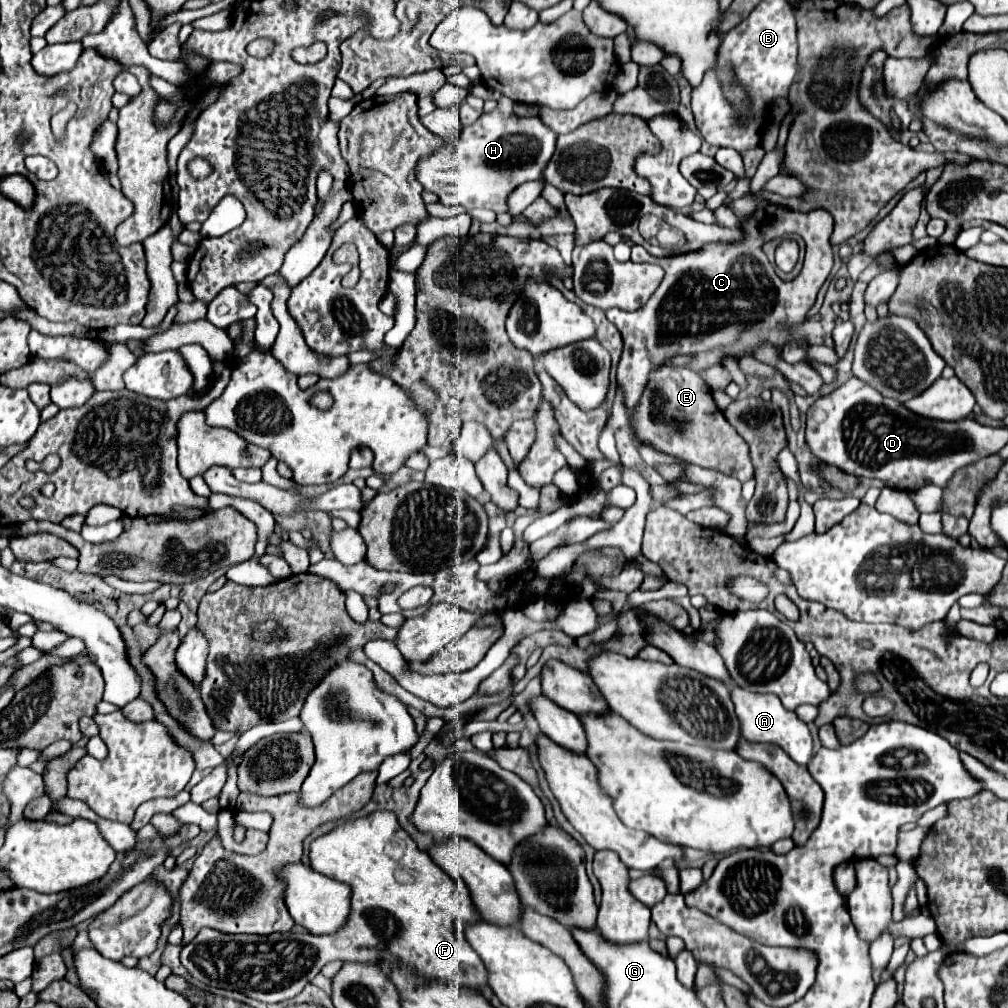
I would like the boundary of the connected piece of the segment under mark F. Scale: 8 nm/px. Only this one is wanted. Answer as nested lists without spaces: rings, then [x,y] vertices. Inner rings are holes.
[[[377,810],[369,816],[347,820],[345,824],[333,828],[331,832],[315,838],[309,846],[311,868],[345,882],[351,886],[351,912],[345,928],[327,934],[327,936],[309,936],[307,932],[287,932],[287,934],[269,934],[269,936],[249,936],[249,934],[223,934],[211,928],[203,928],[193,942],[185,944],[181,950],[181,962],[199,982],[243,992],[249,998],[261,1002],[283,1002],[295,998],[307,982],[319,974],[319,970],[331,962],[373,962],[373,960],[403,960],[413,966],[427,980],[457,980],[461,986],[479,988],[487,984],[487,970],[481,958],[465,940],[465,934],[457,932],[461,920],[475,922],[479,920],[477,910],[473,908],[467,886],[455,882],[447,876],[425,852],[417,848],[411,836],[399,826],[395,812]]]

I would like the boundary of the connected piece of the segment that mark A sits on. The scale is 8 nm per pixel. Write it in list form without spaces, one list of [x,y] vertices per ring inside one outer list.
[[[733,686],[731,688],[731,700],[735,704],[735,714],[741,720],[741,736],[749,742],[771,742],[781,746],[797,764],[807,766],[813,752],[813,740],[809,734],[809,728],[803,720],[797,718],[795,712],[789,712],[783,708],[781,700],[773,694],[757,694],[757,692],[745,692],[743,688]]]

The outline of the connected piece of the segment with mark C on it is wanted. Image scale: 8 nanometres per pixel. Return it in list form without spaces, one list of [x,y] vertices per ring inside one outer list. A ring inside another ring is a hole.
[[[761,202],[761,204],[765,204],[765,216],[757,216],[757,214],[749,216],[749,220],[743,222],[745,240],[739,240],[737,244],[707,244],[701,252],[677,254],[677,256],[667,256],[667,258],[655,258],[643,246],[633,246],[631,262],[659,264],[665,270],[665,278],[659,284],[659,288],[655,290],[655,294],[651,296],[651,300],[647,304],[643,304],[639,310],[635,310],[635,312],[625,312],[619,308],[607,310],[607,318],[617,326],[617,330],[623,336],[623,354],[617,364],[617,382],[621,384],[621,388],[625,392],[625,402],[629,408],[637,404],[637,400],[647,384],[649,370],[663,364],[665,358],[669,358],[673,354],[691,356],[695,352],[723,348],[725,344],[735,342],[739,338],[739,334],[743,332],[745,324],[751,324],[751,320],[763,320],[761,324],[757,324],[757,328],[799,324],[801,318],[805,318],[807,310],[815,304],[817,292],[833,268],[833,250],[829,244],[829,236],[833,232],[831,214],[823,208],[821,210],[817,208],[811,212],[795,212],[785,206],[773,206],[769,202]],[[787,232],[799,234],[807,244],[805,264],[803,264],[799,276],[793,278],[791,282],[783,282],[773,272],[773,266],[769,264],[769,260],[761,248],[769,238],[775,238],[775,236],[787,234]]]

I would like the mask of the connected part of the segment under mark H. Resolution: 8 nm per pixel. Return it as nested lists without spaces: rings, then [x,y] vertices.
[[[501,98],[497,108],[489,114],[481,114],[477,122],[465,126],[461,138],[455,142],[445,142],[443,148],[417,166],[417,178],[425,190],[431,190],[439,196],[439,202],[453,206],[459,204],[463,208],[489,208],[493,212],[507,212],[507,198],[509,194],[523,182],[541,178],[549,158],[555,152],[557,134],[547,128],[539,118],[521,118],[513,112],[513,102],[509,98]]]

